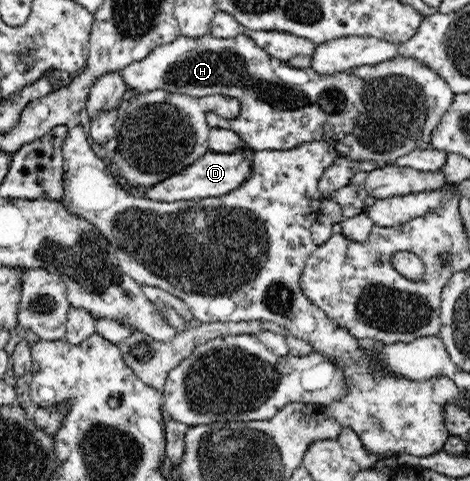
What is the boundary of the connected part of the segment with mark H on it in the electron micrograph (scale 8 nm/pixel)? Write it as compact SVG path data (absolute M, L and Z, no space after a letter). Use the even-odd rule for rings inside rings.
M180 34L173 43L154 48L145 59L132 63L121 71L124 84L130 91L146 93L155 90L178 92L197 98L210 95L227 95L240 102L240 115L236 119L223 119L210 112L207 123L211 128L229 129L240 138L245 147L254 150L286 150L310 143L324 141L342 157L352 161L375 161L378 168L390 166L398 157L422 147L426 149L431 133L441 118L452 108L454 95L448 83L434 69L412 57L396 57L383 63L355 67L354 70L335 75L320 75L312 67L294 68L290 63L274 59L264 49L254 44L247 35L232 39L216 39L206 34L189 38Z

